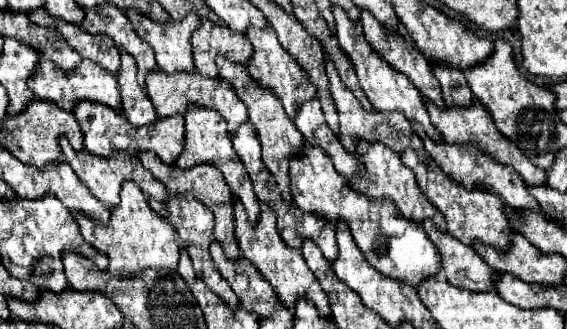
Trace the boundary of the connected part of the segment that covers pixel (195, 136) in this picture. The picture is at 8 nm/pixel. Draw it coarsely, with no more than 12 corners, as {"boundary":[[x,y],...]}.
{"boundary":[[190,104],[174,164],[212,164],[256,224],[258,198],[224,118]]}

